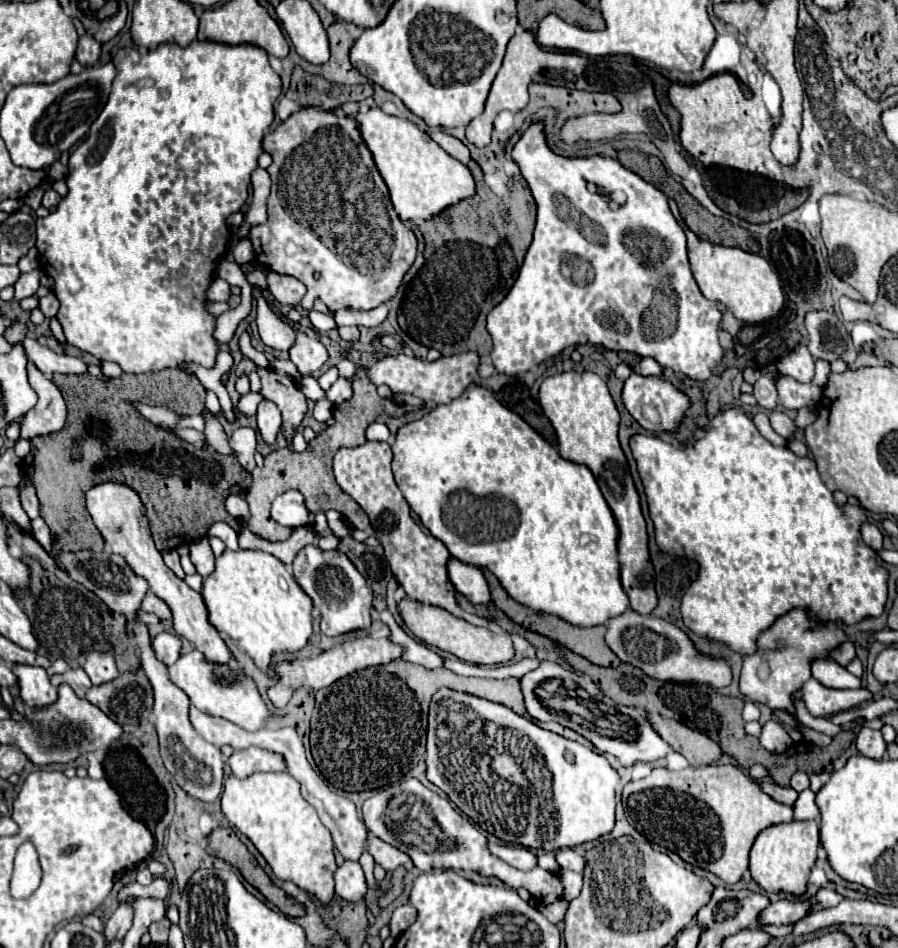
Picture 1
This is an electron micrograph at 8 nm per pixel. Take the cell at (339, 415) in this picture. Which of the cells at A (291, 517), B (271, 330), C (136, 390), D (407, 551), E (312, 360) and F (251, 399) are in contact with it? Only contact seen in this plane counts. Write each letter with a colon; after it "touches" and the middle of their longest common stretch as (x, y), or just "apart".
A: touches (281, 494)
B: apart
C: touches (250, 485)
D: touches (338, 483)
E: apart
F: apart

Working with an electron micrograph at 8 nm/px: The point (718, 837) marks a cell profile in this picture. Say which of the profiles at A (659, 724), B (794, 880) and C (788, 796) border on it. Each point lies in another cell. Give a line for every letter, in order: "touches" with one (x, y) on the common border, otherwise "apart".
A: touches (701, 766)
B: touches (758, 834)
C: touches (772, 797)

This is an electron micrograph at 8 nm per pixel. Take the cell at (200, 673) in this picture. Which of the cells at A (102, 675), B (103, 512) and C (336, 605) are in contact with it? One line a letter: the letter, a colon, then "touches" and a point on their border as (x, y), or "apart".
A: apart
B: touches (207, 660)
C: apart

